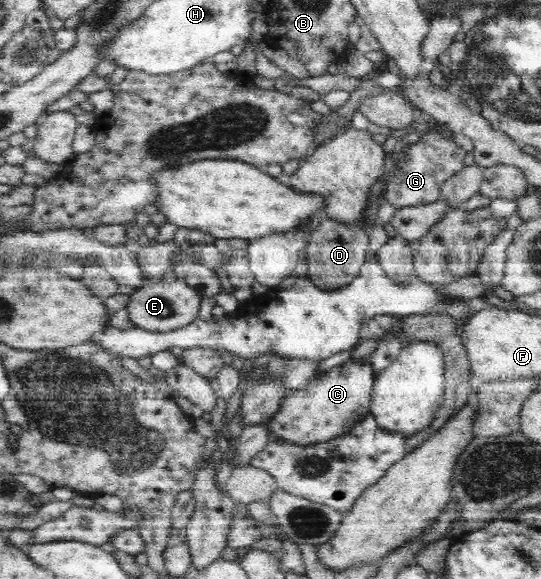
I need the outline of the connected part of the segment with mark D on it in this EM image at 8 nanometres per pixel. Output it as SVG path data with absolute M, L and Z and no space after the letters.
M329 218L319 223L316 231L312 232L305 249L308 264L306 277L323 291L351 283L360 271L361 265L365 263L365 255L370 251L370 239L365 225L342 225L341 222Z

